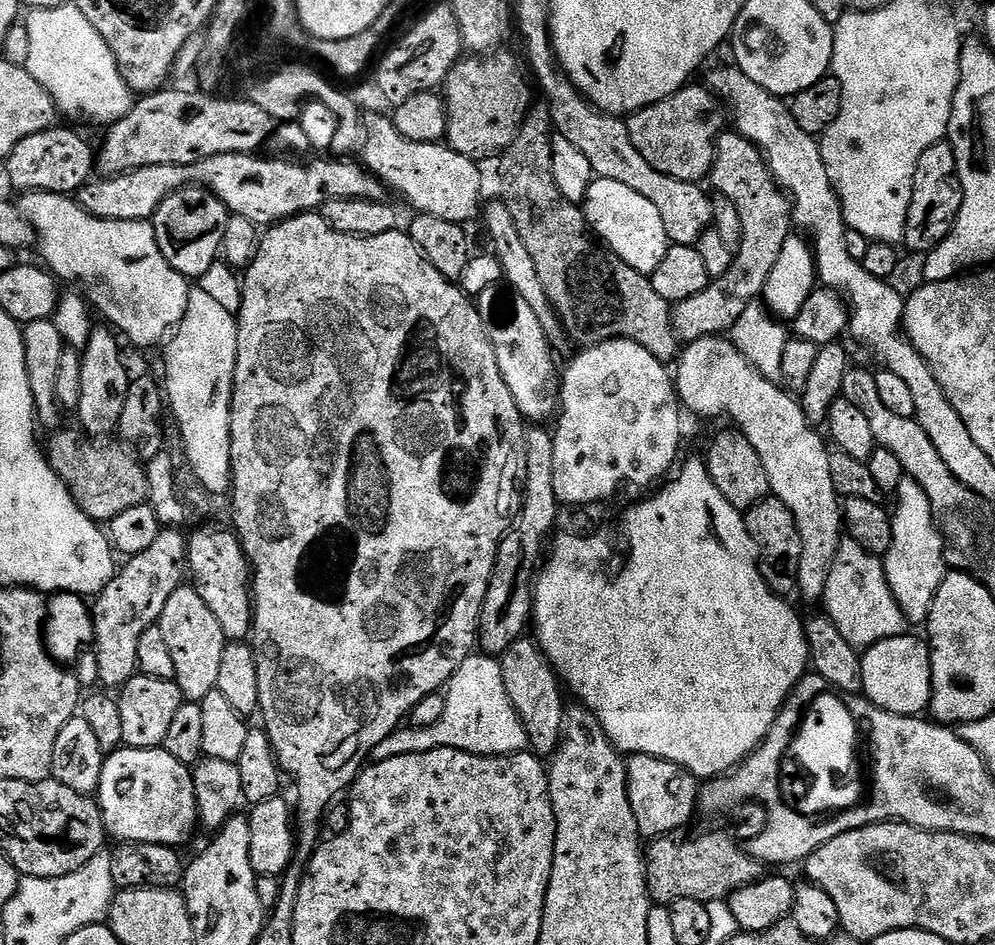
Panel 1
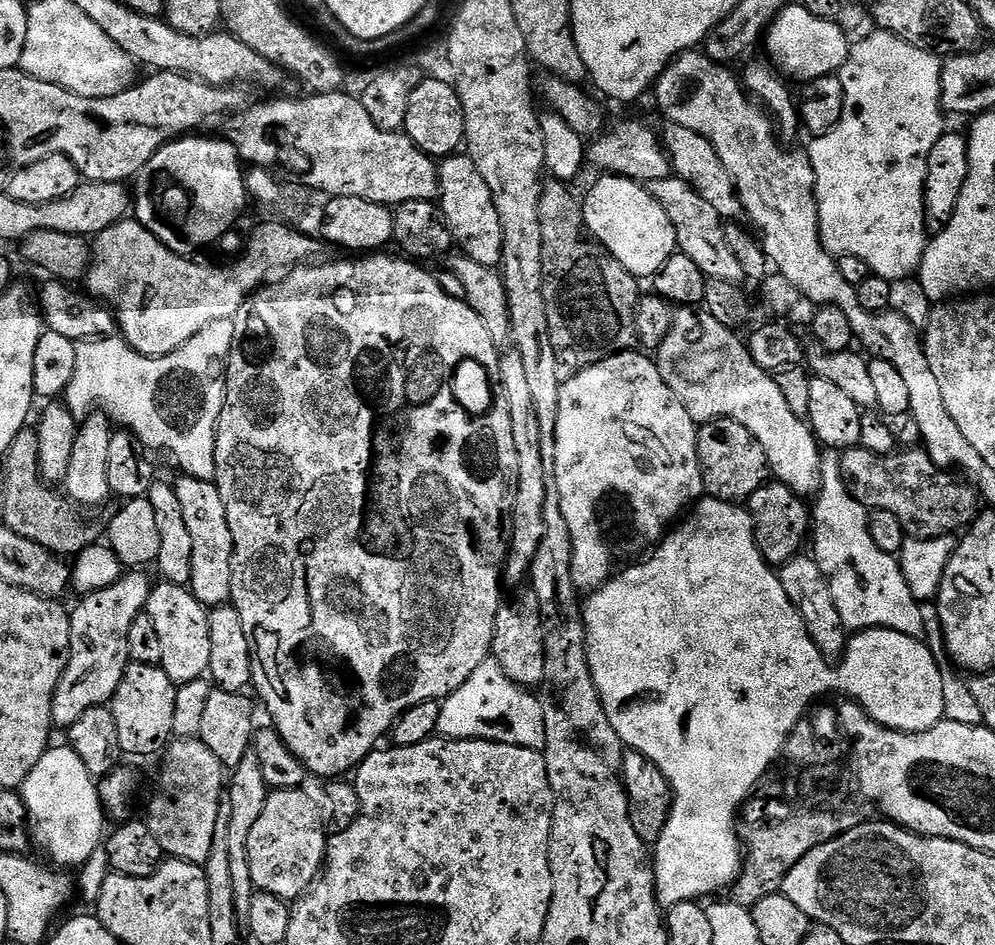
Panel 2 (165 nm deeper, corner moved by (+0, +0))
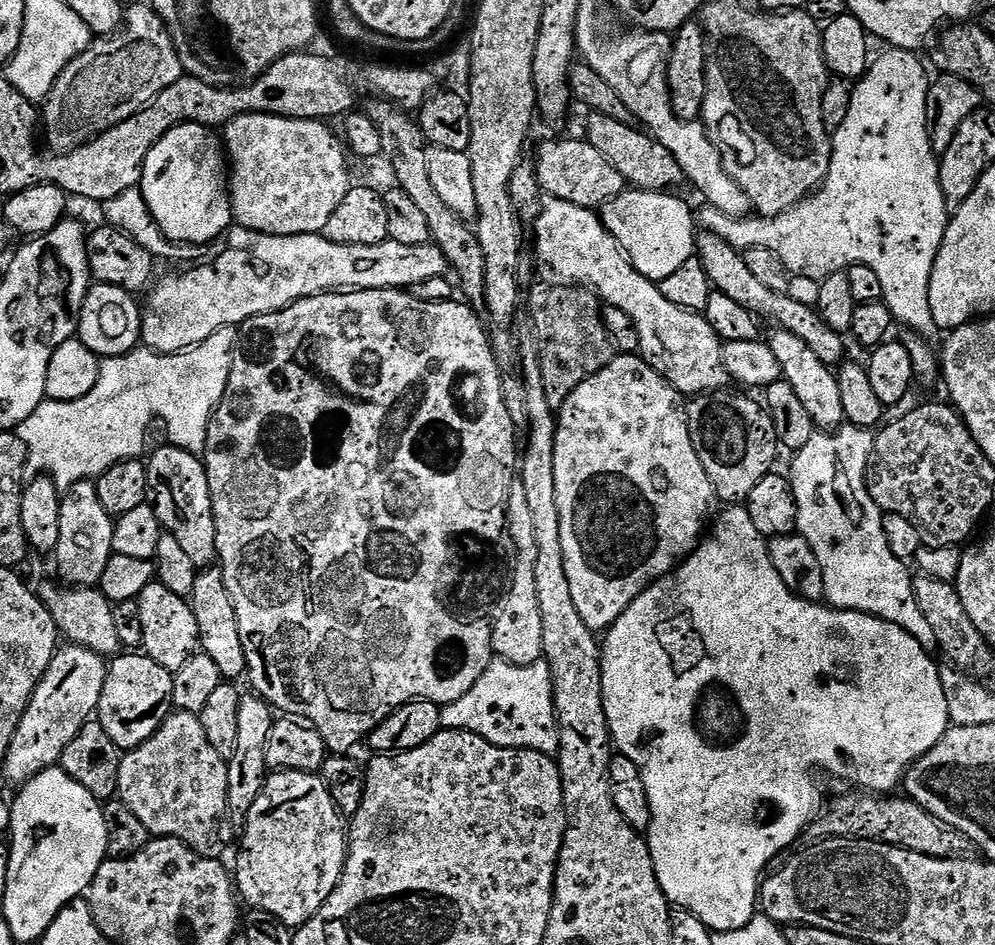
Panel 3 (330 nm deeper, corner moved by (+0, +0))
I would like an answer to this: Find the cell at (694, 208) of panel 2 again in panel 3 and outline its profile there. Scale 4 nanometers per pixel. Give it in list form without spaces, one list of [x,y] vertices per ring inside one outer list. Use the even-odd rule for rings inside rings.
[[[701,231],[696,238],[695,255],[702,262],[715,291],[726,294],[726,298],[734,298],[734,302],[739,302],[741,306],[750,309],[753,316],[763,318],[765,321],[773,320],[777,329],[798,334],[798,338],[802,338],[802,342],[806,342],[806,346],[810,346],[810,350],[814,350],[814,354],[818,354],[818,358],[822,358],[822,362],[826,362],[829,366],[845,363],[845,337],[830,326],[826,326],[826,322],[815,307],[796,302],[788,292],[775,292],[769,290],[767,286],[762,286],[762,282],[758,282],[758,277],[746,267],[743,255],[732,248],[730,242],[718,238],[718,234],[713,232]]]

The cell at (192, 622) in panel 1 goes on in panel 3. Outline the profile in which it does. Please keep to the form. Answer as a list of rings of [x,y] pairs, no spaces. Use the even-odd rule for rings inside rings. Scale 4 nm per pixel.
[[[159,582],[146,586],[146,590],[142,590],[138,599],[142,610],[143,651],[154,662],[158,662],[158,666],[162,666],[168,672],[175,674],[182,666],[186,666],[186,662],[190,662],[192,656],[201,651],[198,618],[194,618],[192,605],[185,597],[174,594],[174,590],[170,590],[165,584]]]

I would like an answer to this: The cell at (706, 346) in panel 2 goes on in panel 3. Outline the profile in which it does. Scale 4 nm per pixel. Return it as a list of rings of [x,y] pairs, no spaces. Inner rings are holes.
[[[545,199],[539,205],[536,216],[536,256],[557,276],[557,281],[569,285],[580,285],[593,289],[607,307],[621,308],[634,322],[640,339],[639,355],[670,386],[674,386],[681,397],[691,398],[701,392],[719,392],[729,383],[728,371],[722,362],[723,343],[718,333],[710,326],[703,314],[682,310],[682,306],[674,306],[669,302],[655,280],[648,280],[630,262],[630,258],[622,250],[622,246],[606,230],[603,219],[593,209],[574,206],[574,202]]]

